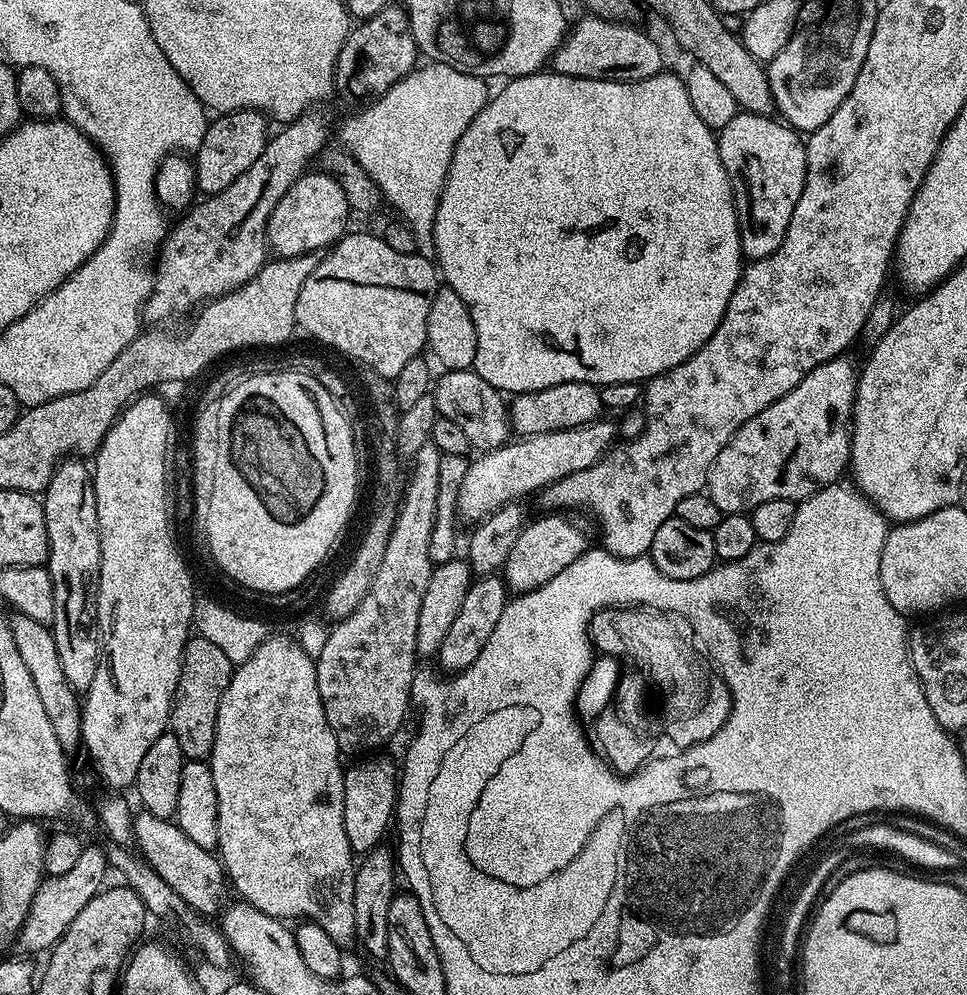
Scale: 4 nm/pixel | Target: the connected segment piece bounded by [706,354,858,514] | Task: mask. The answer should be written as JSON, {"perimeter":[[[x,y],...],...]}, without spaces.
{"perimeter":[[[841,354],[819,364],[790,394],[750,418],[722,446],[708,475],[706,491],[721,514],[751,513],[770,498],[802,501],[845,475],[852,454],[852,411],[858,364]]]}

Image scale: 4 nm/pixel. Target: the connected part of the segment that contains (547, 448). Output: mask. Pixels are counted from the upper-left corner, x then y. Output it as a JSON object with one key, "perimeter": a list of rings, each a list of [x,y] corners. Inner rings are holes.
{"perimeter":[[[601,418],[593,424],[583,424],[577,428],[516,438],[500,448],[477,455],[477,460],[469,463],[466,478],[462,480],[462,490],[458,494],[459,515],[471,522],[485,520],[503,504],[523,501],[523,496],[531,492],[539,493],[578,470],[586,470],[597,464],[613,447],[617,436],[617,425]]]}

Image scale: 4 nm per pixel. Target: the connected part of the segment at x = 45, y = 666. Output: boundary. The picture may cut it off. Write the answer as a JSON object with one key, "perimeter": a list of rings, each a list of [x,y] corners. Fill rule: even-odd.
{"perimeter":[[[15,613],[9,619],[8,625],[12,631],[15,646],[18,647],[18,652],[26,663],[26,668],[30,670],[30,676],[34,681],[34,686],[37,687],[38,696],[42,701],[42,706],[45,707],[50,726],[54,729],[54,736],[58,739],[64,752],[72,754],[72,751],[76,748],[78,750],[82,744],[81,714],[83,709],[77,693],[65,682],[52,631],[47,625],[38,623],[20,613]]]}

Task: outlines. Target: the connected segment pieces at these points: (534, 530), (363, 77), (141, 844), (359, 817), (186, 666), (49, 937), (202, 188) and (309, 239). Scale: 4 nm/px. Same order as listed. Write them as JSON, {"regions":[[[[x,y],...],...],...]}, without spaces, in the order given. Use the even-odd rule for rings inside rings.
{"regions":[[[[544,514],[537,520],[529,519],[524,525],[522,534],[518,534],[518,542],[510,549],[510,558],[506,558],[502,575],[504,583],[513,593],[521,594],[530,590],[538,590],[538,586],[546,586],[550,578],[562,574],[570,562],[574,562],[583,552],[588,551],[588,536],[571,520],[568,514]]],[[[392,2],[376,16],[359,21],[349,31],[338,54],[335,83],[339,87],[341,84],[354,99],[367,101],[389,92],[402,77],[413,71],[418,64],[416,56],[418,49],[412,37],[407,11],[399,3]]],[[[143,810],[135,813],[132,826],[139,855],[156,871],[158,878],[162,878],[162,882],[176,891],[194,911],[212,918],[225,907],[228,892],[230,896],[230,881],[213,849],[197,846],[171,819],[163,820]]],[[[364,754],[352,765],[344,768],[344,789],[342,790],[342,826],[346,826],[346,842],[350,842],[353,853],[367,854],[375,852],[393,827],[396,815],[396,798],[398,795],[398,764],[384,754]]],[[[189,635],[184,653],[178,686],[174,690],[172,709],[168,715],[168,728],[178,738],[178,746],[185,760],[207,761],[214,750],[214,738],[218,726],[218,702],[222,702],[222,694],[226,694],[226,686],[230,686],[230,678],[234,671],[234,662],[226,658],[226,654],[204,636]]],[[[88,846],[81,847],[78,854],[78,862],[71,870],[61,876],[48,876],[41,880],[40,889],[34,894],[34,902],[30,906],[30,910],[26,914],[24,924],[20,928],[20,935],[18,937],[19,951],[24,954],[32,954],[28,952],[47,953],[53,944],[57,944],[62,938],[62,934],[70,926],[70,922],[74,922],[74,918],[78,918],[78,914],[86,907],[86,902],[90,902],[90,898],[94,898],[105,887],[106,881],[104,879],[110,876],[110,869],[108,867],[108,858],[105,849],[88,848]]],[[[240,108],[237,112],[226,112],[217,115],[206,130],[206,138],[202,138],[202,146],[195,149],[194,167],[196,170],[196,186],[201,193],[211,194],[226,190],[238,174],[250,170],[254,158],[264,152],[268,145],[270,131],[269,121],[264,113],[254,108]]],[[[309,170],[296,179],[286,194],[282,194],[282,202],[278,202],[274,214],[270,214],[268,247],[277,257],[285,260],[319,253],[319,248],[327,249],[345,235],[349,227],[348,216],[350,209],[340,181],[327,172]]]]}

